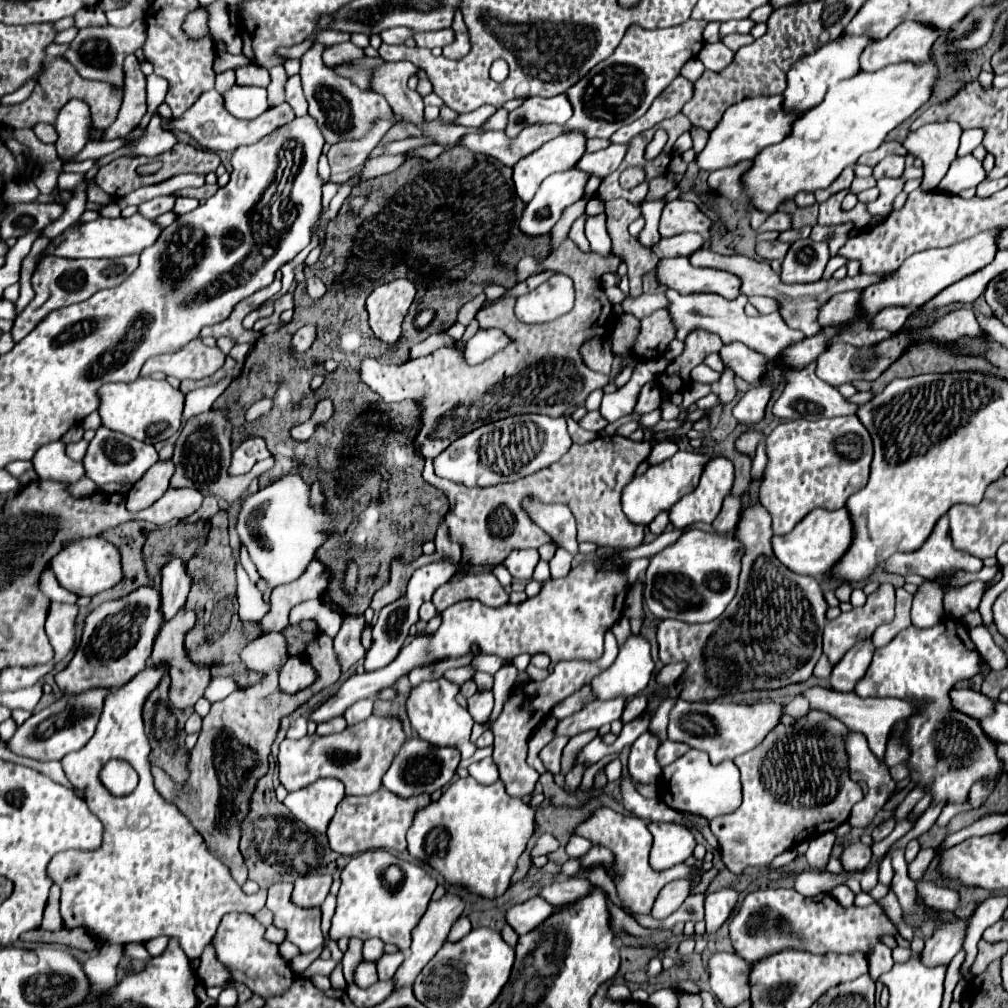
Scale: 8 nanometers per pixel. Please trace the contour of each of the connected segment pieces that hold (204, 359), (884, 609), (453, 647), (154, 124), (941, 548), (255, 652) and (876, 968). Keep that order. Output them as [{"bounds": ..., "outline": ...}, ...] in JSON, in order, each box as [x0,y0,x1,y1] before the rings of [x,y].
[{"bounds":[140,341,226,379],"outline":[[[190,341],[182,349],[174,353],[164,353],[150,357],[140,375],[152,375],[156,371],[162,371],[170,377],[182,379],[204,379],[216,373],[224,365],[226,355],[218,347],[206,347],[200,341]]]},{"bounds":[824,583,894,665],"outline":[[[882,583],[872,595],[868,595],[868,601],[866,601],[864,607],[842,613],[834,621],[826,623],[826,629],[824,629],[824,653],[828,655],[830,663],[836,665],[854,643],[872,637],[876,627],[882,625],[882,623],[888,623],[892,617],[894,617],[894,587],[890,583]]]},{"bounds":[310,559,628,723],"outline":[[[596,559],[572,569],[562,579],[550,579],[548,583],[544,583],[542,591],[536,597],[530,597],[518,605],[508,603],[498,609],[490,609],[480,601],[458,601],[442,613],[442,625],[434,635],[414,637],[398,653],[398,657],[390,665],[386,665],[386,669],[348,677],[340,691],[310,715],[310,721],[324,723],[332,717],[338,717],[356,701],[376,697],[380,689],[394,685],[396,679],[408,675],[414,667],[428,665],[444,657],[466,655],[472,643],[478,643],[482,647],[482,653],[492,653],[506,661],[512,661],[516,655],[522,653],[548,653],[552,663],[564,659],[596,661],[604,651],[606,629],[622,617],[624,599],[628,593],[626,571],[604,571],[602,563],[604,559]]]},{"bounds":[86,113,176,181],"outline":[[[155,113],[150,119],[148,127],[146,127],[144,137],[140,137],[140,139],[138,139],[136,143],[132,143],[130,147],[122,147],[122,149],[99,158],[97,160],[97,165],[86,173],[86,180],[89,181],[94,179],[100,167],[123,156],[124,153],[136,153],[136,155],[156,157],[156,155],[168,151],[174,143],[176,143],[176,135],[162,129],[160,115]]]},{"bounds":[882,517,982,579],"outline":[[[940,517],[938,523],[934,525],[934,531],[930,533],[930,537],[926,539],[926,543],[912,551],[912,553],[894,553],[892,557],[888,557],[884,563],[882,563],[884,571],[886,573],[896,573],[896,575],[910,575],[910,573],[916,573],[924,579],[934,579],[938,577],[940,573],[948,573],[952,569],[966,569],[966,571],[972,571],[972,573],[978,573],[982,569],[982,559],[966,553],[966,551],[960,551],[960,549],[954,549],[952,545],[952,539],[950,539],[950,527],[948,527],[948,517]]]},{"bounds":[152,633,340,885],"outline":[[[268,633],[268,635],[252,641],[244,649],[244,661],[246,661],[248,669],[262,671],[262,673],[266,673],[266,677],[258,685],[240,689],[234,695],[230,695],[224,701],[218,701],[210,707],[210,713],[202,721],[202,731],[200,731],[200,739],[196,745],[198,749],[192,749],[192,753],[190,753],[190,763],[188,763],[190,781],[186,783],[186,787],[174,785],[174,781],[170,781],[170,777],[166,777],[166,773],[162,773],[162,769],[152,767],[156,791],[166,801],[176,805],[182,815],[186,815],[190,819],[194,829],[198,829],[198,833],[204,837],[208,851],[230,869],[230,873],[238,885],[242,885],[248,875],[242,853],[238,849],[240,823],[248,813],[250,795],[254,791],[258,777],[262,777],[268,771],[268,755],[270,755],[272,741],[278,733],[280,717],[292,713],[296,707],[300,707],[304,701],[308,701],[314,693],[318,693],[322,687],[336,683],[340,677],[340,663],[338,663],[338,657],[334,655],[330,639],[332,637],[320,633],[308,643],[308,661],[314,667],[314,671],[318,673],[318,679],[310,687],[306,687],[294,695],[286,695],[278,687],[278,671],[286,663],[284,637],[280,633]]]},{"bounds":[868,943,894,981],"outline":[[[878,943],[870,953],[868,953],[868,963],[870,963],[870,977],[876,981],[878,975],[882,975],[884,971],[888,971],[894,963],[892,963],[892,951]]]}]

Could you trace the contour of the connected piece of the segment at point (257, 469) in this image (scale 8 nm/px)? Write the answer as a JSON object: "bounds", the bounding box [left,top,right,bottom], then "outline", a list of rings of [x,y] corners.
{"bounds":[170,409,272,503],"outline":[[[210,409],[202,415],[188,419],[180,431],[180,437],[176,441],[176,449],[172,455],[172,461],[176,465],[176,473],[170,481],[170,487],[192,487],[204,495],[216,495],[216,497],[222,497],[230,503],[240,501],[242,495],[246,493],[250,481],[259,478],[265,471],[272,468],[272,457],[256,463],[250,473],[230,475],[228,473],[230,457],[232,457],[230,433],[232,433],[232,425],[226,419],[224,409]]]}

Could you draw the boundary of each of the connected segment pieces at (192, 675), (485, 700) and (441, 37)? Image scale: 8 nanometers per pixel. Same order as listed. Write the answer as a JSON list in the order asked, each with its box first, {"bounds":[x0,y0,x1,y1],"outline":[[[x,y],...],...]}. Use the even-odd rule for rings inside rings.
[{"bounds":[152,607,210,709],"outline":[[[182,607],[182,609],[180,609],[170,621],[166,621],[166,625],[160,629],[160,633],[158,633],[158,637],[156,637],[156,643],[154,643],[154,651],[152,651],[152,661],[154,661],[156,665],[160,665],[160,663],[168,663],[170,665],[168,675],[171,678],[171,685],[170,689],[168,689],[168,697],[172,705],[177,709],[185,709],[188,708],[189,705],[195,705],[203,696],[210,683],[210,669],[208,669],[206,665],[192,663],[192,659],[188,657],[188,651],[186,651],[186,647],[184,647],[184,637],[186,637],[186,633],[194,627],[195,623],[196,613]]]},{"bounds":[468,691,494,725],"outline":[[[478,691],[476,695],[472,695],[468,699],[468,713],[480,725],[486,725],[488,723],[488,717],[492,713],[492,707],[494,707],[492,691]]]},{"bounds":[414,29,454,49],"outline":[[[440,29],[440,31],[426,31],[426,33],[416,33],[414,41],[416,47],[426,47],[426,49],[434,49],[434,47],[444,47],[448,43],[452,43],[454,33],[452,29]]]}]

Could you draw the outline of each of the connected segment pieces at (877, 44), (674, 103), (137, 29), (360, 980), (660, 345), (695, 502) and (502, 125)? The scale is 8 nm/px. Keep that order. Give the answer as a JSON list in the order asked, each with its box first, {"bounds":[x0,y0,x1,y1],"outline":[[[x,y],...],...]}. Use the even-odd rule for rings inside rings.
[{"bounds":[860,21,940,71],"outline":[[[904,21],[888,37],[872,41],[864,49],[860,57],[862,71],[876,71],[902,61],[922,63],[930,55],[930,49],[938,39],[938,35],[940,31],[934,29],[932,25],[924,25],[918,21]]]},{"bounds":[612,77,692,143],"outline":[[[676,77],[672,85],[662,93],[662,97],[658,97],[652,103],[652,107],[644,113],[644,117],[640,117],[630,125],[624,125],[622,129],[618,129],[618,133],[614,133],[612,143],[628,143],[632,137],[652,129],[656,123],[674,117],[676,113],[680,113],[682,105],[690,99],[690,93],[692,93],[692,83],[684,77]]]},{"bounds":[64,21,146,85],"outline":[[[134,21],[126,29],[118,29],[112,25],[100,27],[84,27],[78,35],[70,41],[68,51],[64,53],[66,61],[76,69],[82,79],[96,79],[96,81],[110,81],[114,85],[122,85],[122,61],[126,55],[140,49],[146,41],[146,27],[144,21]]]},{"bounds":[354,962,378,988],"outline":[[[362,962],[354,974],[354,983],[359,987],[366,988],[378,981],[375,962]]]},{"bounds":[632,309,674,359],"outline":[[[658,309],[640,321],[640,333],[634,339],[632,353],[640,359],[658,357],[666,351],[668,343],[674,339],[674,329],[670,327],[666,309]]]},{"bounds":[670,457,734,529],"outline":[[[724,457],[712,459],[706,465],[700,485],[694,489],[694,493],[682,497],[682,501],[678,501],[678,505],[674,505],[670,511],[670,523],[674,529],[682,529],[698,521],[712,523],[720,513],[722,501],[730,493],[732,483],[734,465]]]},{"bounds":[482,109,508,131],"outline":[[[498,109],[490,119],[488,123],[482,127],[486,131],[504,131],[508,125],[508,111],[506,109]]]}]

